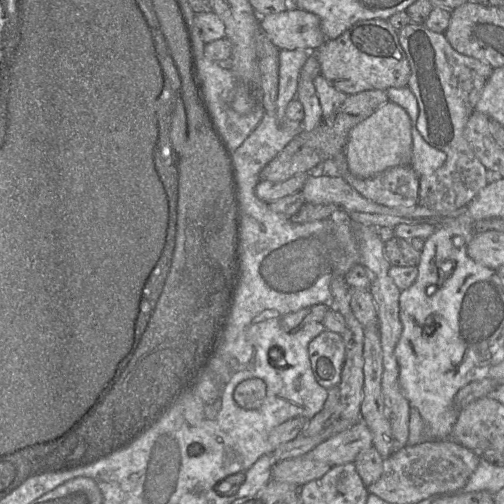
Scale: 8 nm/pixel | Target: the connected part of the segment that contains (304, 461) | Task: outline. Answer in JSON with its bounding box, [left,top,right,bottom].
[272,455,331,486]

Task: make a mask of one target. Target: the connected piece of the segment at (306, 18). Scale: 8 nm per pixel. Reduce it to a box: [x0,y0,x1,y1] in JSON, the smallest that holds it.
[260,6,326,51]

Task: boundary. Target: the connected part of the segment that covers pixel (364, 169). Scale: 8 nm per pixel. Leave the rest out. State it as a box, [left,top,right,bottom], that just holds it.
[345,102,411,178]

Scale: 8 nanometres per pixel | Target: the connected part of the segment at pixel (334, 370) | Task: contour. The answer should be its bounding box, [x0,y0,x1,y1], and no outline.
[308,331,345,389]

